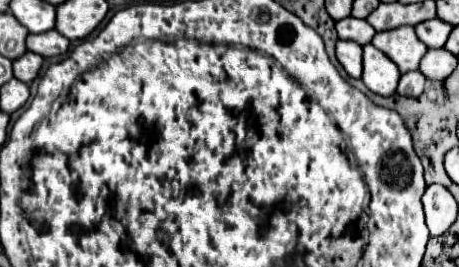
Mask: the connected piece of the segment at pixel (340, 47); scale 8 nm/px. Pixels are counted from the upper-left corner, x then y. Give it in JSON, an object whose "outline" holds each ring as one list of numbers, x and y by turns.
{"outline":[[349,40,337,42,337,60,351,78,361,78,361,46]]}

